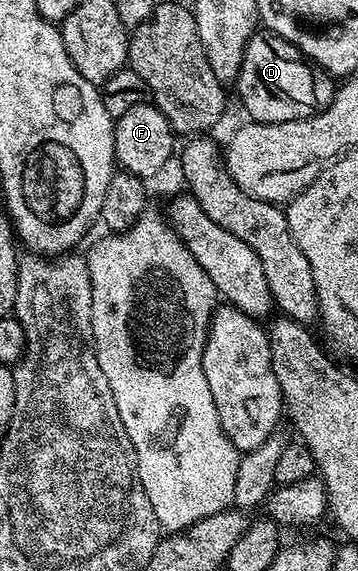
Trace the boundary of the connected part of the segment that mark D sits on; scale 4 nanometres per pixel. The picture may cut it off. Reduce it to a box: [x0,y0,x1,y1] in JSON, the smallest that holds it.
[235,33,334,123]

